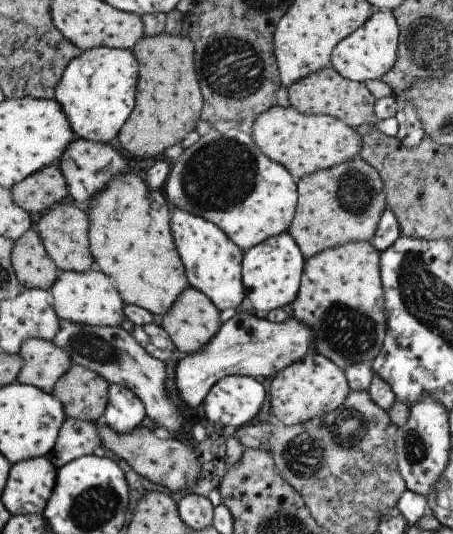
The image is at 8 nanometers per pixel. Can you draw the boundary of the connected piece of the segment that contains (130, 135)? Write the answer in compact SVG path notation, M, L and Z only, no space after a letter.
M161 32L159 35L143 36L129 50L138 63L138 76L134 91L134 106L117 132L117 139L123 149L139 157L153 157L163 149L179 143L193 129L201 111L201 92L193 67L193 46L187 36L171 35Z

